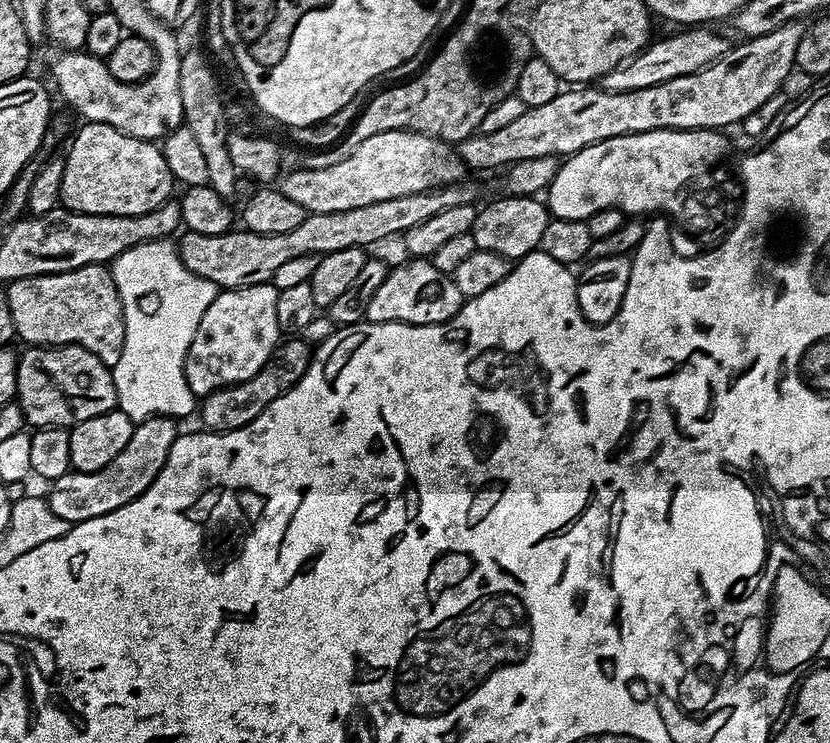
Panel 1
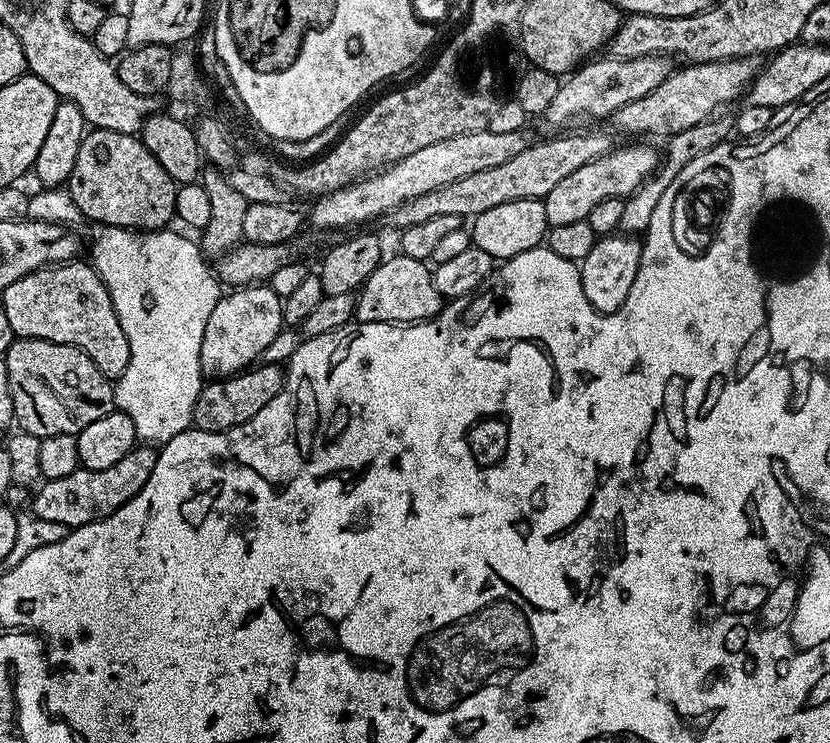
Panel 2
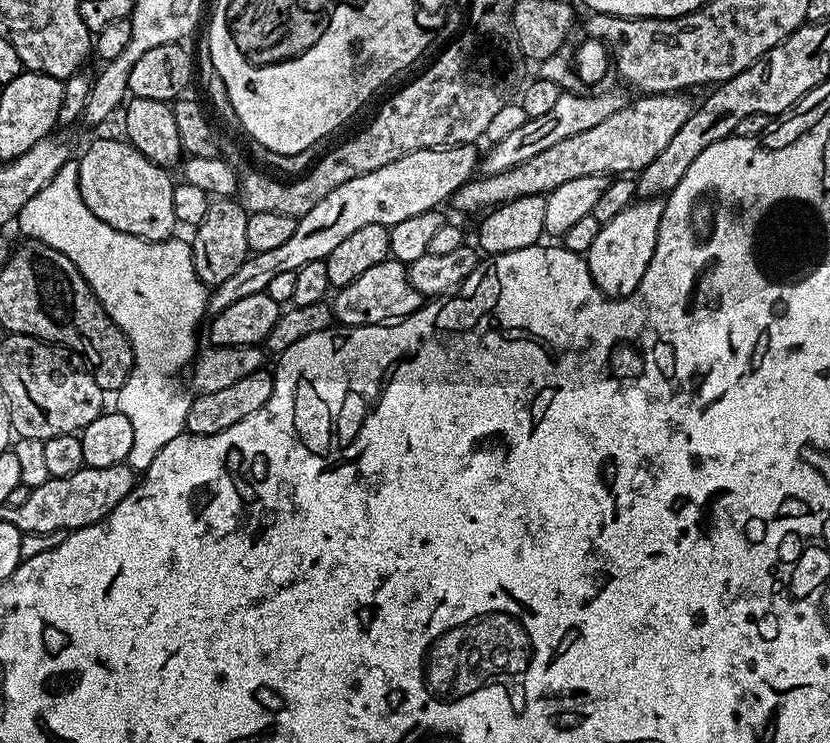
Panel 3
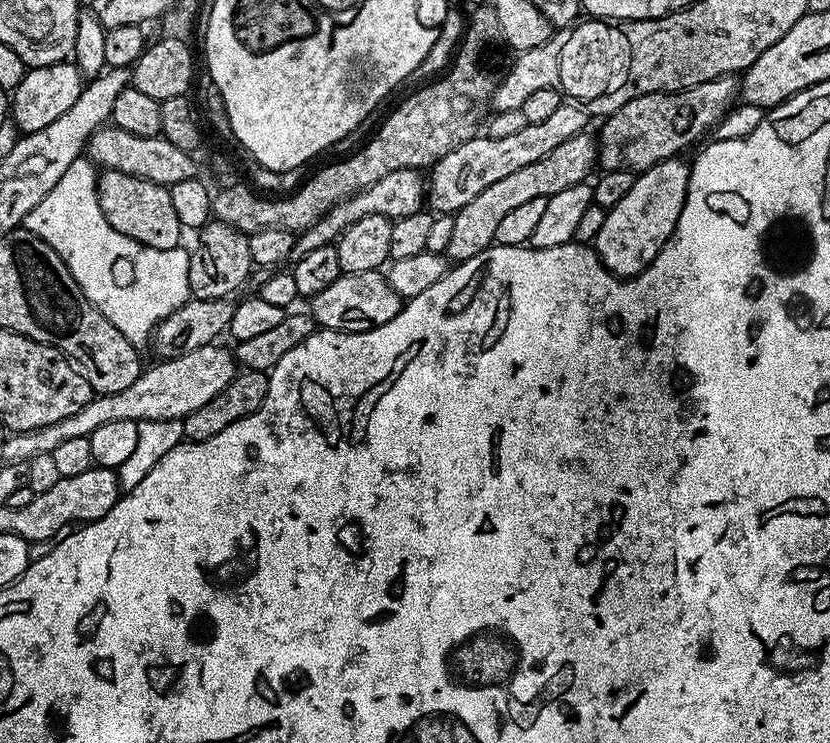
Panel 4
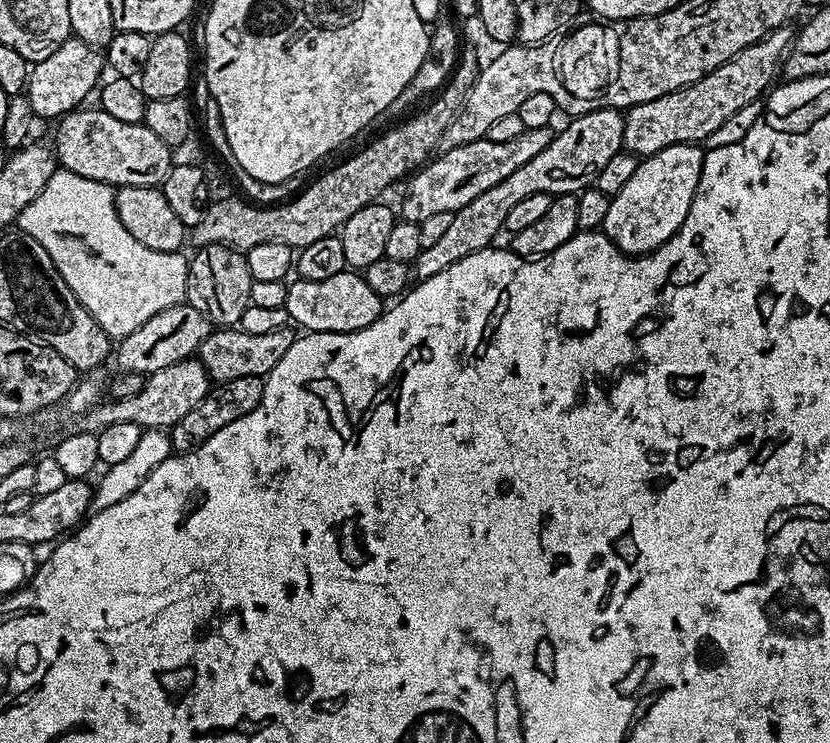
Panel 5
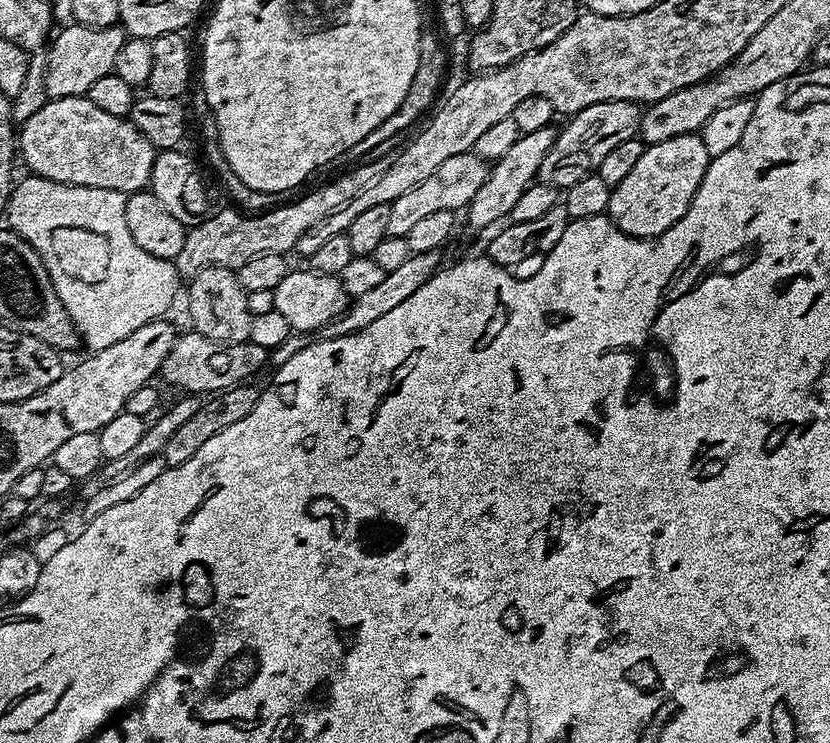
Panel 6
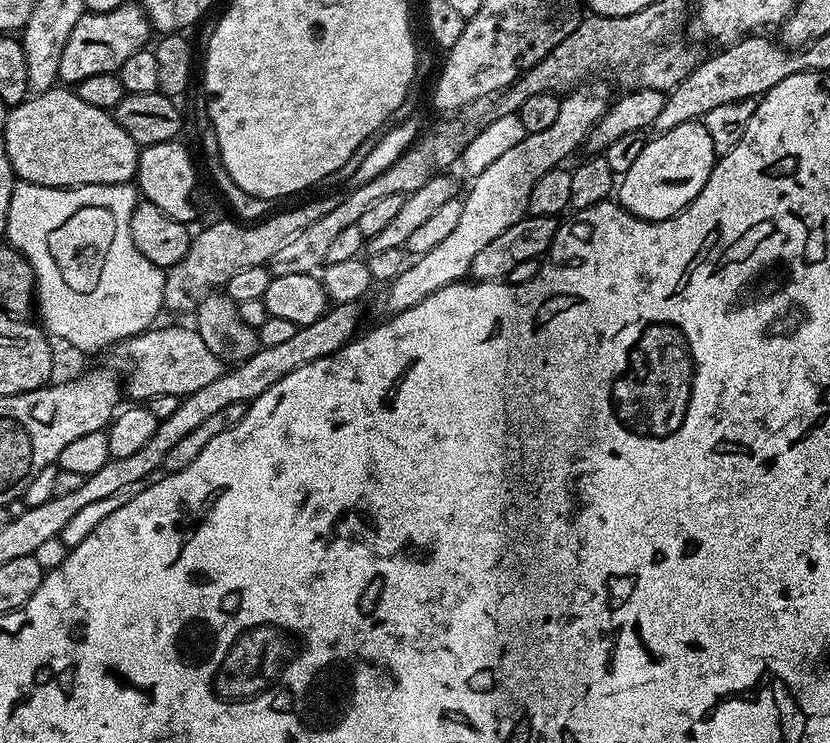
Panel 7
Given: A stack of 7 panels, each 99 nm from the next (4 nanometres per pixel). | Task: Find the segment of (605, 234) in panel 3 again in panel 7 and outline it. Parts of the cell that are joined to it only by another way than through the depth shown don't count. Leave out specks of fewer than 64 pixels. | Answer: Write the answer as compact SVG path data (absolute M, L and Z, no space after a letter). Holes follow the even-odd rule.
M691 120L682 126L674 126L674 130L666 130L653 135L642 150L642 155L626 170L618 180L618 203L632 216L639 220L669 220L676 216L706 186L706 178L710 178L712 167L717 162L714 142L710 142L710 134L706 134L703 122Z

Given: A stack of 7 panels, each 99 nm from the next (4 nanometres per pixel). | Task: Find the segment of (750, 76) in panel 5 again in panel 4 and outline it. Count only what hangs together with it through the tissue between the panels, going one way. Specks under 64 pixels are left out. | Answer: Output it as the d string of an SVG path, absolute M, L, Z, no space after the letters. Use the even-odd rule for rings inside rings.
M735 75L719 76L710 82L702 82L693 88L681 92L650 92L644 96L635 96L626 106L615 109L612 116L598 131L598 164L604 172L628 169L637 174L644 172L663 160L670 160L681 155L683 148L688 148L704 131L713 129L727 115L738 100L738 80Z

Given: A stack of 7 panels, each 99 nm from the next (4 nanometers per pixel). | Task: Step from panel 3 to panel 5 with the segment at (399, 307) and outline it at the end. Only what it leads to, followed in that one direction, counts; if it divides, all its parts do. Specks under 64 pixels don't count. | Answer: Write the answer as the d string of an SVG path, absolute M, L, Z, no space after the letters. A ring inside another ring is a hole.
M345 270L334 274L334 278L325 278L322 282L310 282L299 278L293 279L288 284L285 310L288 311L288 319L293 325L301 324L305 333L309 332L357 332L366 326L370 326L385 311L385 301L365 282L363 275L356 270Z

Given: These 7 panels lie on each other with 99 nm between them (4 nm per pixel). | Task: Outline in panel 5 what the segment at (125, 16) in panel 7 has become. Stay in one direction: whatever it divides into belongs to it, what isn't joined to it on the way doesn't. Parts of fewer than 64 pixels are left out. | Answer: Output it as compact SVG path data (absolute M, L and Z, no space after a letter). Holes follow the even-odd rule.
M69 38L62 46L58 46L58 50L54 50L54 54L50 54L50 58L42 58L42 62L31 65L26 95L34 114L41 121L55 121L77 111L85 103L83 100L92 91L92 95L97 91L103 72L106 72L105 53L99 48L90 47L86 42Z

